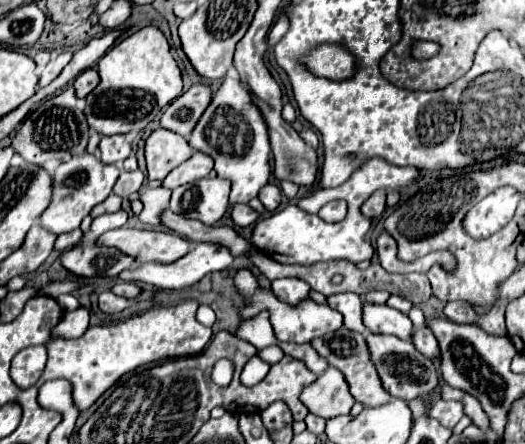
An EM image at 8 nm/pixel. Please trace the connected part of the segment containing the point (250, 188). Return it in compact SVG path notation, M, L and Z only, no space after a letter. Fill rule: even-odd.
M226 76L220 90L214 94L212 104L208 106L208 112L200 118L200 124L196 126L196 132L190 136L190 146L206 152L214 158L214 170L220 178L226 178L232 182L230 202L250 202L254 196L258 196L260 188L270 178L270 164L268 164L268 132L266 124L252 104L250 92L240 84L238 78Z

